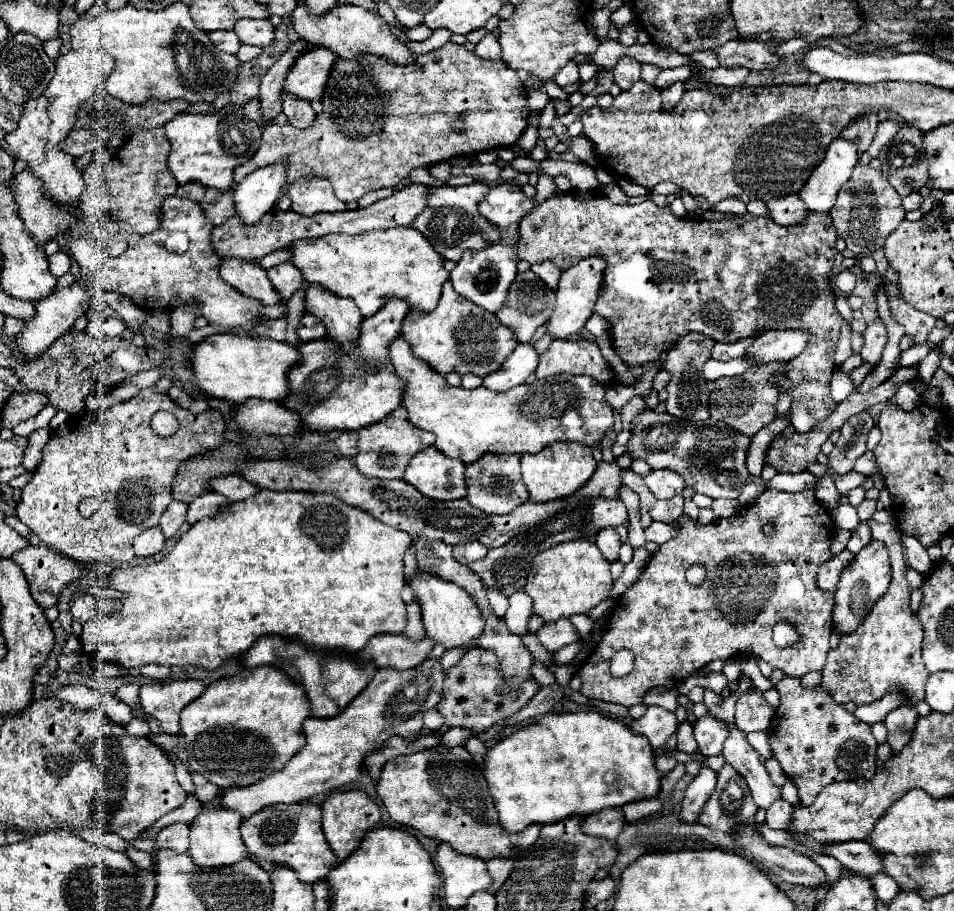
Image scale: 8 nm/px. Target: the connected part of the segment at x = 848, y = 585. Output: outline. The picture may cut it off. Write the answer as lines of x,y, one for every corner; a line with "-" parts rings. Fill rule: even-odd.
872,541
868,547
864,547
850,561
850,567
846,567
842,571
842,575
840,575
838,589
834,593
836,605
834,605
834,619
832,619
834,625
838,627
838,631
846,633
846,631
856,629
856,625
860,625
860,621
864,621
864,617
868,615
868,609
872,609
872,605
876,603
876,599
886,593
888,585
890,585
888,549
880,541

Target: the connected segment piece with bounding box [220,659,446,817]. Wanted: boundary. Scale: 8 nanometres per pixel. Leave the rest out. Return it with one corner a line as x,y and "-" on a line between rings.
426,659
416,669
398,671
392,667
382,667
376,671
368,687
336,717
320,719
308,717
304,721
306,745
284,769
272,773
264,781
256,785
248,785
248,789
226,789
220,795
220,805
226,809
238,811
242,817
264,809
274,803
302,803
312,795
326,793
356,781
350,773
360,771
362,759
376,745
382,745
392,735
402,735
406,739
416,739
420,735
422,713
436,707
442,695
442,683
446,679
446,671
440,665
440,659

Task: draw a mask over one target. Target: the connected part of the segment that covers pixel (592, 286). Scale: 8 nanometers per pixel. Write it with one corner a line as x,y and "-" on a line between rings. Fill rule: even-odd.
590,257
584,261
578,261
572,269
562,273
562,279
556,289
556,309
546,321
546,333
552,335
554,339
568,339
574,333
580,333
582,327
586,325
588,317
594,313
594,303
598,297
600,289
600,277
604,271
604,261
600,257

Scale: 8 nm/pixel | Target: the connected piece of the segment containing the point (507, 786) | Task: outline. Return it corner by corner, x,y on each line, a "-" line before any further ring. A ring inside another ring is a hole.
578,711
578,713
546,713
538,723
532,723
532,725
526,725
526,727
520,727
518,731
514,731
512,735
504,737
502,741
498,741
494,747
488,749
486,753
486,759
484,759
484,775
486,775
486,781
488,781
488,791
494,799
494,805
496,805
496,811
498,811
498,821
502,825
502,829
506,833
520,833
520,829
526,829
528,825
532,823
556,823
556,821
562,821
570,815
592,815
600,809
606,809
606,807
622,807
630,801
640,801
640,799
650,799
654,797
658,791
660,791
660,773
656,771
654,767
654,749
652,745
648,743
648,739
640,733
634,733
626,723
618,721
618,719
610,719
610,717
604,717
600,711

